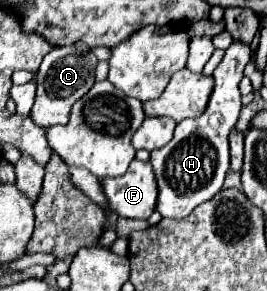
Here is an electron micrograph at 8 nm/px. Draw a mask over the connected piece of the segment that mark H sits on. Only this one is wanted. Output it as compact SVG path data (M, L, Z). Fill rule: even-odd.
M233 41L223 61L217 65L213 79L215 89L209 101L209 109L197 119L185 119L175 127L173 139L161 147L151 151L151 165L159 185L159 199L157 211L163 217L183 219L187 217L197 205L209 201L225 181L229 171L229 133L235 127L241 111L241 95L239 95L239 81L243 77L243 69L251 59L251 47L241 41Z

